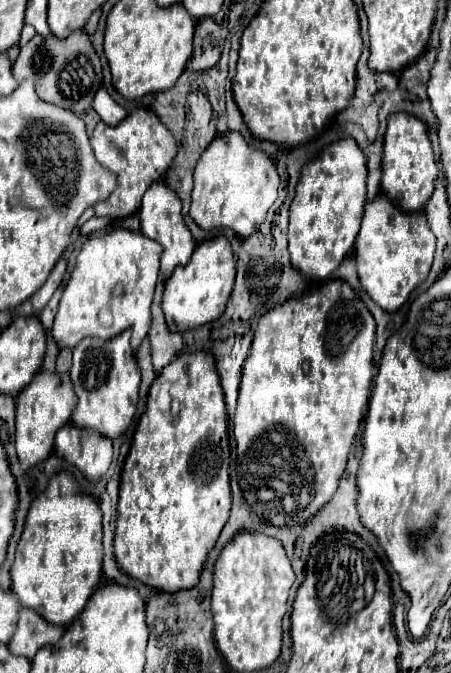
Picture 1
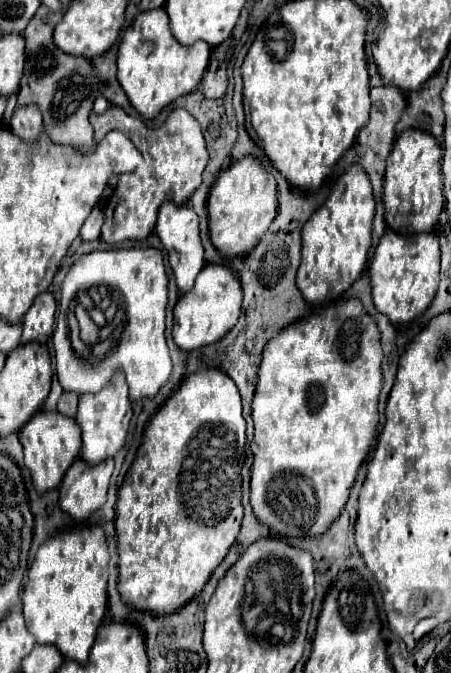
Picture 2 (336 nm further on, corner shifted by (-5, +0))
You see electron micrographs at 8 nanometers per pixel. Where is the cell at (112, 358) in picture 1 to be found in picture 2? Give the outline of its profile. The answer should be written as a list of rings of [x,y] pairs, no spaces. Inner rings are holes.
[[[118,373],[112,385],[104,387],[102,391],[82,395],[76,415],[76,423],[82,429],[82,451],[80,451],[82,461],[86,461],[88,465],[98,465],[98,461],[112,459],[124,447],[130,419],[132,419],[132,405],[128,399],[128,387],[122,373]]]

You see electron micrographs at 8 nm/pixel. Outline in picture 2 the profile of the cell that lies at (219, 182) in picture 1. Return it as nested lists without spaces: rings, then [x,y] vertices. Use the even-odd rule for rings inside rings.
[[[244,157],[218,175],[214,187],[210,189],[206,209],[210,241],[216,251],[224,259],[244,257],[250,253],[250,249],[254,249],[254,245],[258,245],[276,217],[276,181],[272,175],[264,173],[262,165],[254,157]]]

